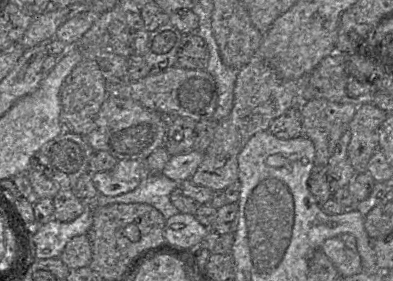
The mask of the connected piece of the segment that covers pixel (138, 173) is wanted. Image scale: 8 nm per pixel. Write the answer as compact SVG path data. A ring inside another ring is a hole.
M119 160L112 169L94 173L92 181L100 194L117 196L134 190L145 173L144 161Z

